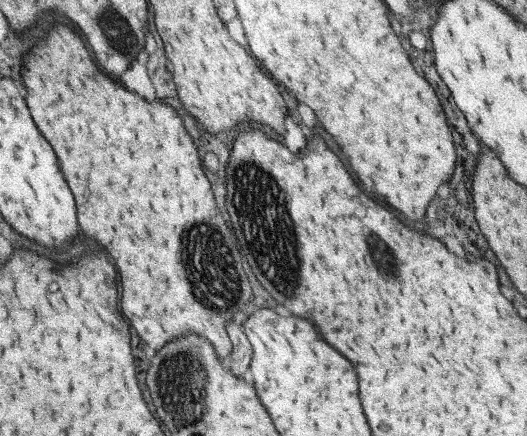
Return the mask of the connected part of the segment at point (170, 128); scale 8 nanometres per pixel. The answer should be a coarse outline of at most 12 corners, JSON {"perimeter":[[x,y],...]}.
{"perimeter":[[53,26],[22,70],[153,350],[249,302],[173,108]]}

